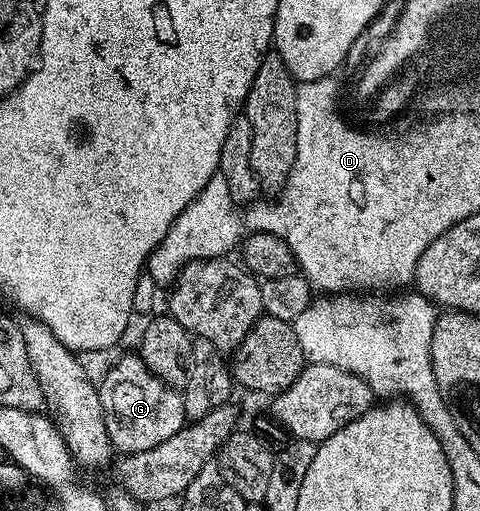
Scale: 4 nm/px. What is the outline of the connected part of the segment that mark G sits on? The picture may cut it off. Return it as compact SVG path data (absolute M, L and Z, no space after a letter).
M131 352L123 358L118 358L110 366L110 371L103 376L102 382L97 383L100 404L104 412L104 428L108 432L108 440L115 451L119 450L119 455L146 452L150 448L156 448L158 444L163 444L170 436L180 432L188 422L184 412L184 400L182 394L175 387L168 385L164 379L153 370L148 368L148 364L137 353Z

